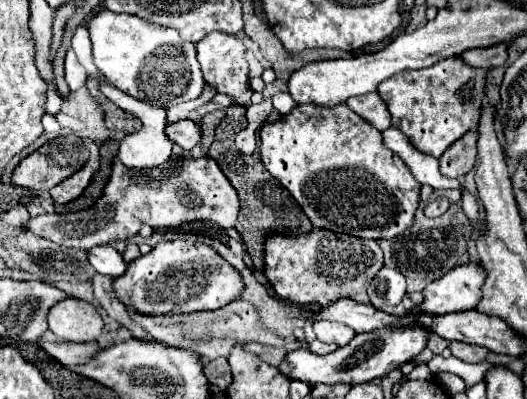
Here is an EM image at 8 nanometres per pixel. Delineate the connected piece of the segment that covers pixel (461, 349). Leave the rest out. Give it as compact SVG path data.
M450 342L450 350L456 358L468 362L468 364L476 364L476 362L482 362L488 354L486 348L482 346L476 346L476 344L466 344L466 342Z

